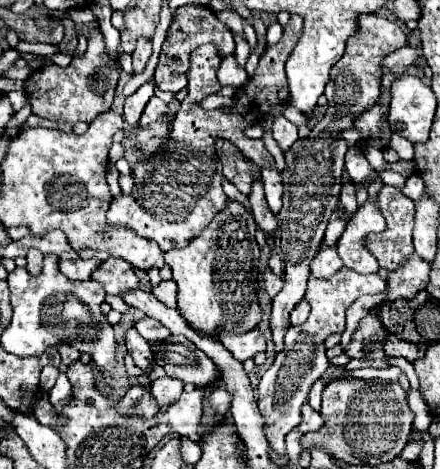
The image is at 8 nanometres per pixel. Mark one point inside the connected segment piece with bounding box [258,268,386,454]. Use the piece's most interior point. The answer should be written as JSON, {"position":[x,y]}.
{"position":[283,389]}

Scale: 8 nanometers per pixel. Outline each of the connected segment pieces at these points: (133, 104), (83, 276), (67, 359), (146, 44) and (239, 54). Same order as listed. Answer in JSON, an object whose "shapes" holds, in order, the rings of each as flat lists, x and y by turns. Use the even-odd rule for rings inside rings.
{"shapes":[[[146,82,142,84,134,94,130,94,124,102,124,118,128,124,138,126,138,118,142,116,144,106,148,104,148,100,154,96,154,82]],[[60,260,60,272,70,280,88,280,96,266,100,266,100,260]],[[60,342,56,348,58,348,60,356,62,356,62,364,66,364,66,366,70,366,72,362,76,362,80,358,80,352,74,346,70,346,70,344]],[[138,38,136,48,132,52,132,62,134,62,134,74,140,74,152,54,152,42,148,38]],[[232,32,232,36,234,36,234,40,236,40,236,60,238,60,238,64,244,68,246,58,248,58,248,54,250,54,250,44,248,44,246,38,242,38,240,34,234,34,234,32]]]}

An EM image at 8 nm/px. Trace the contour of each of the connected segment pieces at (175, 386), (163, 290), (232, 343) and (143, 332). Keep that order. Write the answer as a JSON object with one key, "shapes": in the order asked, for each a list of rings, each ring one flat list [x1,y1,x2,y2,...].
{"shapes":[[[164,376,160,380,154,380,152,386,150,386,158,404,164,404,164,406,170,406,182,394,182,388,184,388,184,382,168,378,168,376]],[[170,280,170,282,160,282,154,290,152,290,152,294,160,300,160,302,164,302,168,308,176,308,176,284]],[[258,328,250,330,248,334,228,334,228,332,220,330,220,342,238,362,254,358,256,352,266,350,266,340]],[[148,316,136,320,136,322,134,322,134,328,136,328,138,334,140,334,142,338,146,338,148,342,162,342,162,340,168,338,168,328,162,326,160,322,156,322,154,318,148,318]]]}

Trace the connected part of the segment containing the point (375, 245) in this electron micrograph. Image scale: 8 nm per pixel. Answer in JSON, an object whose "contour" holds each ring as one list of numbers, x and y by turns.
{"contour":[[382,186,380,210,386,218,388,230,384,234,370,234,366,238,366,248,376,256,380,268,396,270,400,262,414,252,414,202,406,198,398,188]]}

